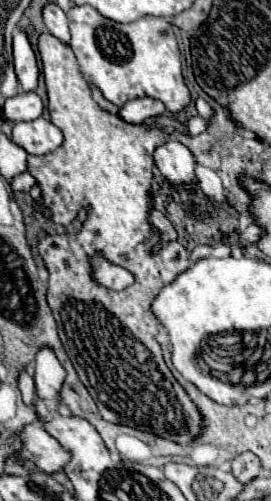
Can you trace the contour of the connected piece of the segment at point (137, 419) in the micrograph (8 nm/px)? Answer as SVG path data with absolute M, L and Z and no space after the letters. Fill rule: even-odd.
M44 33L38 43L38 51L42 57L46 89L48 89L48 111L50 121L64 133L64 143L46 155L30 155L28 157L28 173L36 179L42 189L42 199L38 203L40 209L50 209L50 219L58 225L68 225L76 219L80 209L86 209L86 233L88 243L78 245L78 233L66 235L50 235L40 241L38 249L47 270L48 305L58 323L60 341L80 377L88 393L92 395L100 415L108 423L128 425L146 433L154 433L162 439L178 443L182 447L190 445L204 431L204 417L182 389L182 385L174 379L170 369L162 359L160 343L156 341L158 319L152 313L152 301L160 293L162 287L170 285L182 271L190 267L188 251L184 247L162 247L160 251L152 251L152 247L144 247L152 243L154 227L150 223L150 183L152 183L152 167L156 147L166 143L166 135L150 125L132 125L122 121L118 115L106 113L92 99L90 87L80 73L78 61L68 45L62 45L50 33ZM82 250L82 254L74 251ZM94 253L102 253L114 265L128 269L134 276L134 283L122 291L112 291L94 281L94 269L89 257Z

